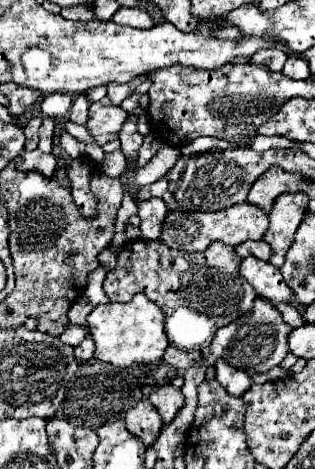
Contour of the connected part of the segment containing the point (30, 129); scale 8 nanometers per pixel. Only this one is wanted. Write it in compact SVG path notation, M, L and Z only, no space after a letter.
M30 119L24 127L24 135L26 135L26 149L32 151L38 143L38 127L42 125L42 119Z

